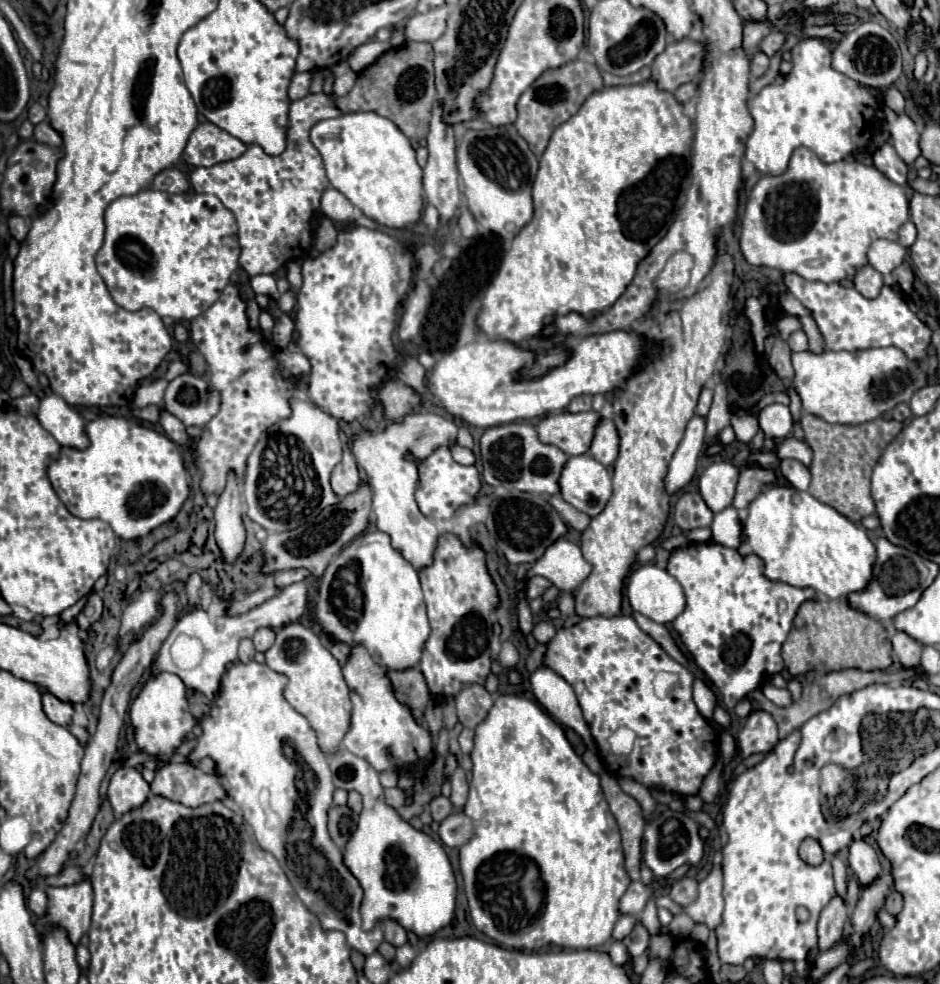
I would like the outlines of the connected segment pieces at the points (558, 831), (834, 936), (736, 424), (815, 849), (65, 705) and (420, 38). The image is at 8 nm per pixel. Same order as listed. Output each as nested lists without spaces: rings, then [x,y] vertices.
[[[500,694],[494,700],[484,722],[476,726],[474,736],[474,750],[472,750],[472,780],[470,780],[470,796],[464,806],[464,814],[474,822],[474,836],[470,842],[460,846],[460,870],[464,878],[464,890],[470,906],[472,922],[478,930],[482,930],[488,938],[496,940],[504,948],[516,950],[540,950],[542,946],[556,944],[562,948],[596,948],[602,946],[620,918],[618,914],[618,900],[626,892],[630,878],[624,874],[624,854],[620,850],[620,832],[616,820],[604,800],[604,792],[600,786],[598,774],[594,774],[584,760],[574,752],[570,742],[564,736],[564,730],[558,722],[538,704],[518,694]]]
[[[834,896],[830,904],[822,910],[818,920],[818,942],[820,950],[832,948],[840,938],[844,930],[844,922],[848,920],[848,908],[840,896]]]
[[[740,410],[732,416],[732,428],[738,442],[750,442],[758,432],[758,418],[746,410]]]
[[[806,838],[806,840],[800,844],[800,858],[802,858],[806,864],[810,864],[810,866],[822,864],[824,852],[822,852],[820,842],[814,840],[814,838]]]
[[[44,694],[42,696],[42,704],[44,704],[44,712],[46,716],[58,724],[68,728],[72,724],[72,716],[74,716],[74,706],[70,702],[58,700],[54,694]]]
[[[438,6],[424,14],[414,14],[404,24],[404,34],[408,42],[434,42],[438,40],[446,30],[448,20],[448,8]]]

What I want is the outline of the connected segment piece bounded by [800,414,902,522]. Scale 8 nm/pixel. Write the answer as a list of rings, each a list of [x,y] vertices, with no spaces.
[[[804,414],[800,426],[806,434],[806,442],[814,452],[810,474],[812,482],[808,492],[820,502],[836,508],[852,522],[860,522],[862,518],[874,514],[874,500],[870,496],[870,476],[884,448],[896,434],[902,430],[902,424],[896,420],[878,418],[876,422],[864,422],[860,426],[828,426],[822,418],[812,418],[812,414]]]

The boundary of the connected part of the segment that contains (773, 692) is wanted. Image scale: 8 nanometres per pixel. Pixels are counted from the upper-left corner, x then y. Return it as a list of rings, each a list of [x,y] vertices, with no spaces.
[[[768,684],[768,686],[762,688],[762,692],[764,692],[764,696],[766,696],[768,700],[772,700],[776,706],[790,706],[790,704],[792,704],[792,696],[788,694],[788,690],[780,690],[780,688]]]

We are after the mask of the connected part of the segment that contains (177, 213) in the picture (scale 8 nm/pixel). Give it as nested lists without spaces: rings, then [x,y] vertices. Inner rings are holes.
[[[146,188],[134,196],[120,196],[116,198],[104,214],[104,222],[106,222],[106,238],[104,244],[96,256],[96,266],[100,276],[104,278],[114,302],[126,310],[142,310],[142,308],[150,308],[154,310],[158,316],[170,316],[174,320],[192,320],[196,316],[200,316],[204,310],[208,310],[208,306],[212,306],[216,302],[216,298],[220,298],[224,286],[228,284],[232,272],[238,268],[238,256],[240,256],[240,246],[238,246],[238,236],[236,236],[236,222],[232,218],[232,214],[224,208],[224,204],[214,196],[214,194],[196,194],[192,190],[184,192],[184,194],[168,194],[168,192],[158,192],[152,188]]]

